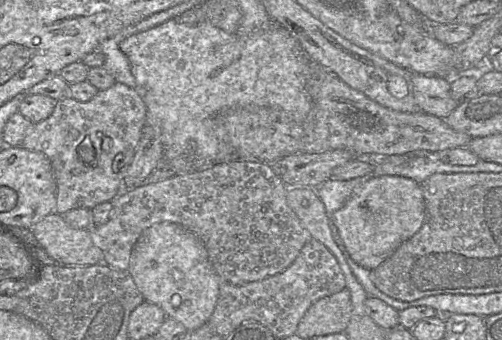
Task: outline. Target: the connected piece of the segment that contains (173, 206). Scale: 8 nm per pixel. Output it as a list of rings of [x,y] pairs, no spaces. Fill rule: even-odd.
[[[241,160],[222,162],[214,166],[209,166],[201,171],[177,173],[176,175],[161,182],[150,183],[135,189],[122,191],[115,199],[111,200],[113,202],[113,209],[108,221],[101,225],[93,225],[91,228],[89,228],[89,230],[94,244],[103,251],[103,263],[114,269],[127,271],[130,265],[132,249],[145,229],[160,222],[172,222],[180,224],[194,232],[203,242],[208,251],[210,261],[220,277],[221,282],[230,283],[233,285],[243,285],[250,282],[260,281],[283,272],[297,258],[304,245],[312,240],[311,234],[301,225],[299,219],[287,204],[286,196],[288,188],[289,187],[275,173],[271,164]]]

